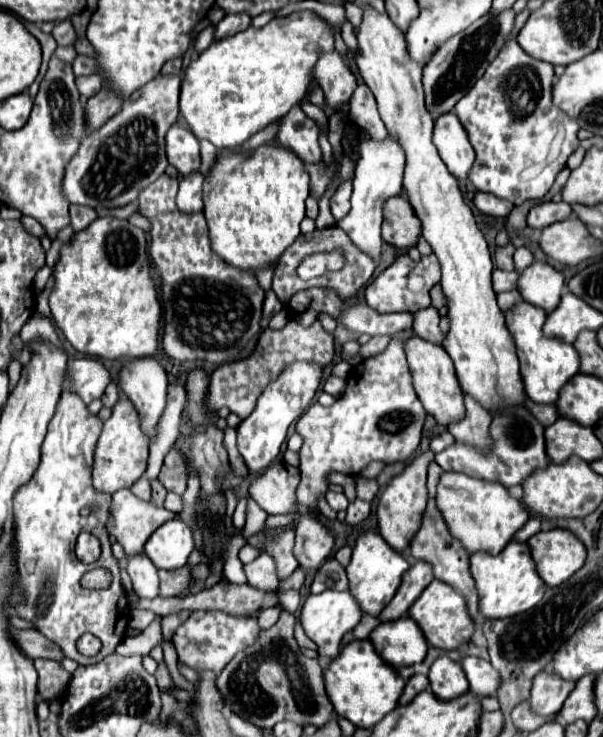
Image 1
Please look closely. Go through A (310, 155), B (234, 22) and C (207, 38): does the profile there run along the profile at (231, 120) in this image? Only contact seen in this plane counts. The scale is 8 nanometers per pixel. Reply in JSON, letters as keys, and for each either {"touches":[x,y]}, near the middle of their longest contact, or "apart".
{"A":{"touches":[288,111]},"B":{"touches":[233,34]},"C":{"touches":[206,47]}}

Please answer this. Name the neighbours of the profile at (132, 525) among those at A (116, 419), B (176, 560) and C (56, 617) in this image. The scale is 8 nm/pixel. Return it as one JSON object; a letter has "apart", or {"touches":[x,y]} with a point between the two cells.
{"A":{"touches":[120,489]},"B":{"touches":[154,531]},"C":{"touches":[108,515]}}

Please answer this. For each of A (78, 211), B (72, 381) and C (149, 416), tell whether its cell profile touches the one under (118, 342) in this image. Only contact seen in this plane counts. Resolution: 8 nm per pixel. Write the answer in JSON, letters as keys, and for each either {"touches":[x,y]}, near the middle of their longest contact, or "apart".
{"A":{"touches":[88,225]},"B":{"touches":[92,356]},"C":{"touches":[138,357]}}

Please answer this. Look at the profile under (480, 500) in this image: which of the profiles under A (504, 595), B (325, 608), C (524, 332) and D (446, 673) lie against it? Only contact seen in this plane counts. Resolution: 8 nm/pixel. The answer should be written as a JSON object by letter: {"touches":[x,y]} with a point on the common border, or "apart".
{"A":{"touches":[489,552]},"B":"apart","C":"apart","D":"apart"}

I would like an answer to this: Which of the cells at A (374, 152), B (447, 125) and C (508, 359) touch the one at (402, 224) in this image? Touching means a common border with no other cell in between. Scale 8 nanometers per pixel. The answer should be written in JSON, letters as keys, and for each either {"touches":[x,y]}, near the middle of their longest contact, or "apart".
{"A":{"touches":[382,215]},"B":"apart","C":{"touches":[415,214]}}

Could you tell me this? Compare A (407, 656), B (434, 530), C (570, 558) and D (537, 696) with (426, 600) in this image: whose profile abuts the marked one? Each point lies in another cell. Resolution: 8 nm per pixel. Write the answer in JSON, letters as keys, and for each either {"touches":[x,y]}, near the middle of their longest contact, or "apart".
{"A":{"touches":[419,629]},"B":{"touches":[463,599]},"C":"apart","D":"apart"}

